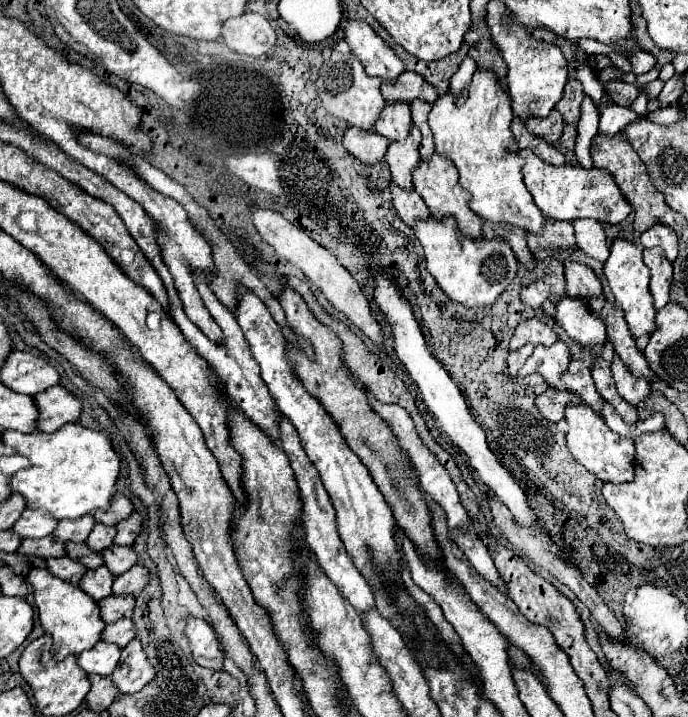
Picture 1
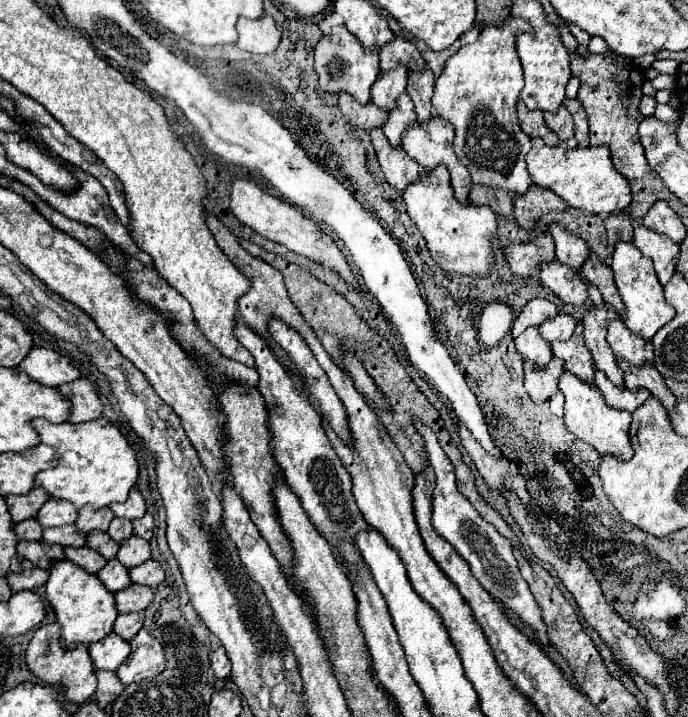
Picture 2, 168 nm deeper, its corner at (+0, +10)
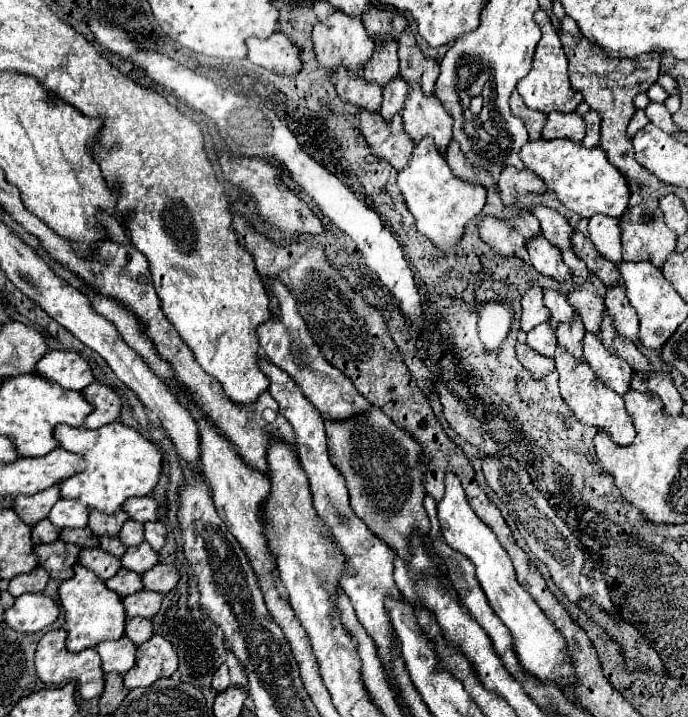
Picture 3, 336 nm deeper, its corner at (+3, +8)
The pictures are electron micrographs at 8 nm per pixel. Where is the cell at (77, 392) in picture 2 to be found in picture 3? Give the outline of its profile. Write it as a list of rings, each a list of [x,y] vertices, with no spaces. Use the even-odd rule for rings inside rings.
[[[92,382],[82,390],[82,396],[94,406],[94,410],[84,420],[86,428],[100,428],[118,418],[120,398],[108,386],[100,382]]]

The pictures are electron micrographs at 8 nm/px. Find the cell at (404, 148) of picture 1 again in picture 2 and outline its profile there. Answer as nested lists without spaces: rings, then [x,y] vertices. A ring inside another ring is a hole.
[[[403,92],[403,94],[397,98],[397,106],[395,106],[393,110],[389,110],[389,118],[387,118],[387,122],[383,124],[383,132],[385,132],[387,140],[389,140],[393,146],[401,146],[401,134],[403,134],[405,128],[411,126],[415,120],[417,120],[417,116],[415,116],[413,100],[409,98],[407,92]]]

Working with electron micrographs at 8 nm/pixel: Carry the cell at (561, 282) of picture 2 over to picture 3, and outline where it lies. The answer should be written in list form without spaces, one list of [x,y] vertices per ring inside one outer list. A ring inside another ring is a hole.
[[[534,236],[526,242],[526,250],[530,256],[530,264],[540,274],[556,280],[556,282],[572,282],[570,268],[562,262],[560,250],[552,246],[544,236]]]

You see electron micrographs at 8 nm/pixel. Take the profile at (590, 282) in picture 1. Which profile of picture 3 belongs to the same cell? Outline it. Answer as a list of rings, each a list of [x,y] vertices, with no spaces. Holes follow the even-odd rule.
[[[536,206],[534,208],[534,216],[540,220],[540,228],[542,228],[542,236],[552,242],[556,248],[560,250],[570,250],[570,238],[572,238],[572,228],[568,224],[568,220],[558,214],[556,210],[550,210],[546,206]]]

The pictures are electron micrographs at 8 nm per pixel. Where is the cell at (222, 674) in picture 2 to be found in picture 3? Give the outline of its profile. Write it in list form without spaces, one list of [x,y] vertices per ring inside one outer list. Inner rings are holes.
[[[222,664],[222,666],[216,670],[214,678],[212,678],[212,688],[214,688],[216,692],[222,692],[222,690],[226,690],[228,686],[230,686],[230,670],[228,670],[226,664]]]

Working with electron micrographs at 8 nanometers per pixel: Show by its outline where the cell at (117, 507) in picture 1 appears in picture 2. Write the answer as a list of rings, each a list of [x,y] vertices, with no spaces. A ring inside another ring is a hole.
[[[133,488],[133,490],[131,490],[131,496],[129,496],[125,502],[121,502],[121,504],[111,504],[111,510],[113,510],[115,516],[119,516],[119,518],[135,520],[135,518],[145,516],[147,506],[145,506],[143,494],[141,494],[137,488]]]

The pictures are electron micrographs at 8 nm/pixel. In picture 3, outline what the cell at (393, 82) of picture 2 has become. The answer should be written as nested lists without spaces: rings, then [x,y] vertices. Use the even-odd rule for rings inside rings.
[[[384,42],[384,46],[376,46],[372,60],[364,66],[362,76],[366,82],[376,82],[382,88],[392,82],[398,76],[398,54],[396,54],[398,44],[396,42]]]

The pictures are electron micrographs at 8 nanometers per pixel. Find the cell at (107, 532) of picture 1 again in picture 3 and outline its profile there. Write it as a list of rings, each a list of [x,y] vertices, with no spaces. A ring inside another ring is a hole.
[[[126,520],[116,538],[120,538],[120,542],[124,542],[124,546],[136,546],[136,544],[140,544],[144,540],[144,528],[142,528],[140,522]]]

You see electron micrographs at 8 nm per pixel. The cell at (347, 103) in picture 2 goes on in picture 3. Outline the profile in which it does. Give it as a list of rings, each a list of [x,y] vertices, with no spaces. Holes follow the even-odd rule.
[[[348,70],[336,72],[336,92],[342,98],[342,102],[352,102],[360,110],[378,112],[382,102],[382,88],[378,84],[370,84],[362,78],[352,76]]]

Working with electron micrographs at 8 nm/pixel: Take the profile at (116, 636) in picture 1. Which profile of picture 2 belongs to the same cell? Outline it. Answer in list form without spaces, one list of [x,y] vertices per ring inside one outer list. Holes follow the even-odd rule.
[[[119,614],[115,620],[115,634],[125,640],[133,640],[137,632],[143,628],[143,614]]]

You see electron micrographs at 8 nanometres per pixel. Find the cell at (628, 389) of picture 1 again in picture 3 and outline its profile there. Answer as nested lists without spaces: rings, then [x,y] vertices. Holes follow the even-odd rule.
[[[614,286],[606,294],[606,310],[612,318],[614,330],[632,342],[638,342],[638,316],[636,310],[630,306],[628,298],[624,296],[624,286]]]

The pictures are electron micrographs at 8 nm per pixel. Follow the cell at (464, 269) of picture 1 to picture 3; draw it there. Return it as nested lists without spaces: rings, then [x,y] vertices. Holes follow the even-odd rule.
[[[424,138],[414,148],[408,166],[402,172],[398,172],[398,188],[404,194],[410,214],[416,218],[420,234],[424,234],[442,254],[460,244],[460,238],[468,222],[482,216],[482,208],[486,204],[486,190],[482,186],[460,182],[452,174],[444,156],[436,150],[432,138]]]

